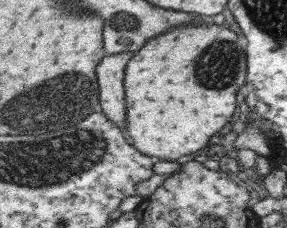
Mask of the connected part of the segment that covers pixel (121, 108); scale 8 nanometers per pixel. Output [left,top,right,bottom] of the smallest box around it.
[98,52,133,130]

